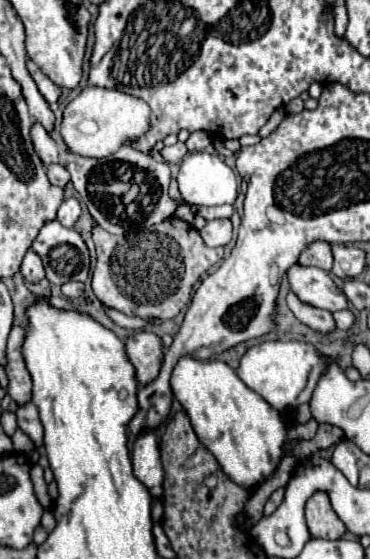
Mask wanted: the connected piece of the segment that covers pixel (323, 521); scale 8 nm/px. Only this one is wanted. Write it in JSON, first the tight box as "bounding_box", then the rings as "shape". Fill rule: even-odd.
{"bounding_box":[305,493,345,539],"shape":[[[313,493],[305,505],[305,519],[311,537],[315,539],[341,539],[345,535],[343,521],[335,515],[327,493]]]}

